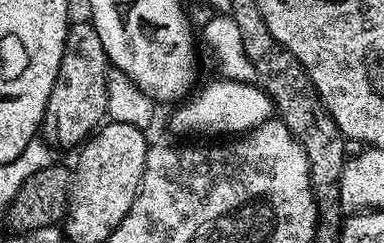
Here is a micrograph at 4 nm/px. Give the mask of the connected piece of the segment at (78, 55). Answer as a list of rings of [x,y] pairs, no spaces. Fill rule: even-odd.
[[[74,21],[63,44],[63,60],[59,64],[59,72],[51,88],[51,96],[45,105],[43,119],[44,133],[57,146],[59,144],[76,147],[84,143],[106,121],[109,113],[107,76],[110,69],[111,63],[103,48],[103,40],[99,40],[99,32],[95,32],[92,21]]]

